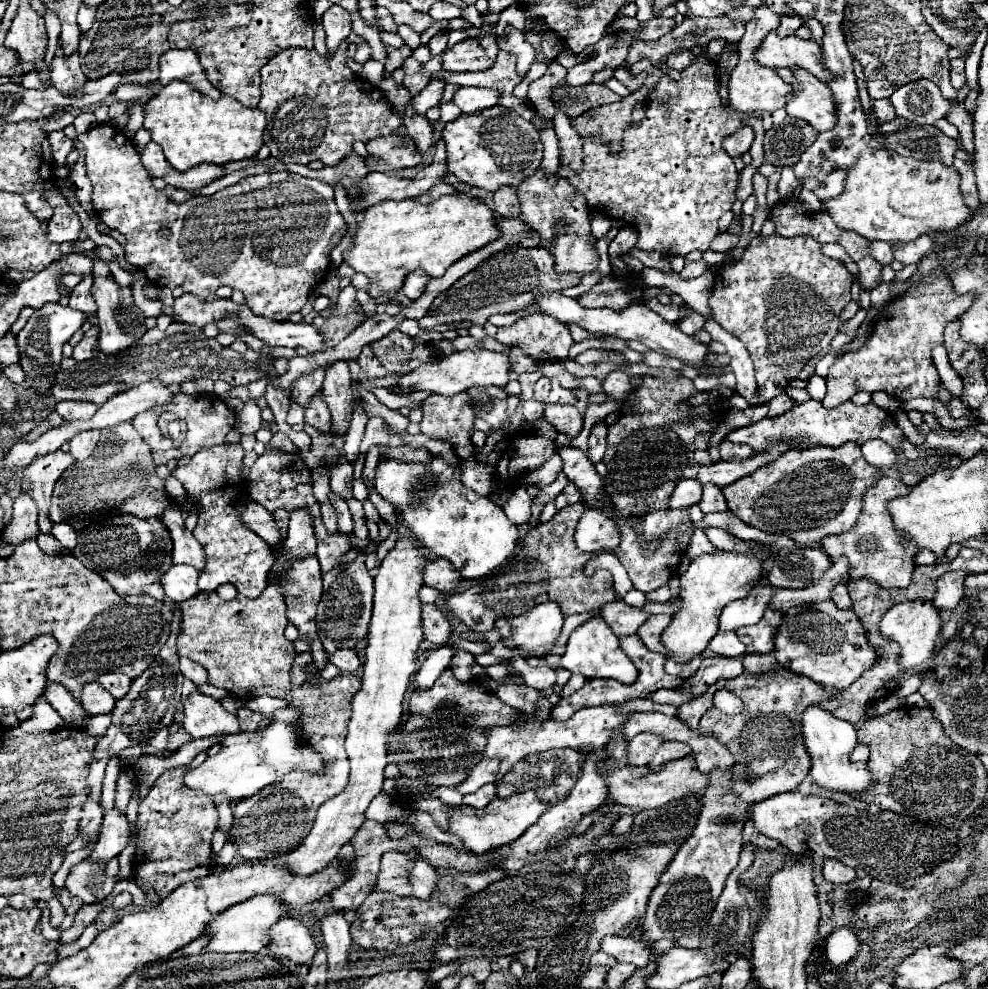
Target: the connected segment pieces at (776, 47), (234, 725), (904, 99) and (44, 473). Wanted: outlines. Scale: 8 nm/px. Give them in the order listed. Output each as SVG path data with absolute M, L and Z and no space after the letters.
M775 32L767 34L759 50L755 50L755 60L763 66L801 66L823 82L833 78L823 68L823 54L819 44L813 40L801 40L797 36L779 38Z
M193 690L187 700L183 702L185 706L185 720L183 728L187 734L193 738L205 738L205 736L225 736L225 734L239 734L239 718L237 714L227 712L219 700L205 696L197 690Z
M931 80L907 82L897 88L889 100L897 116L921 126L931 126L939 118L945 118L953 106L953 102L943 98L939 86L935 86Z
M53 450L51 454L45 454L43 458L35 458L31 466L23 470L23 490L31 490L33 500L39 506L39 530L49 534L53 524L49 520L49 506L51 506L51 492L57 482L57 478L63 474L65 468L69 468L75 460L69 452Z

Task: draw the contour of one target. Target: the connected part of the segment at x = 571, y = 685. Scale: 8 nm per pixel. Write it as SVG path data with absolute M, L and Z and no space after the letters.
M571 676L571 680L563 686L561 690L561 696L571 696L573 692L577 692L581 686L585 684L585 678L583 676Z

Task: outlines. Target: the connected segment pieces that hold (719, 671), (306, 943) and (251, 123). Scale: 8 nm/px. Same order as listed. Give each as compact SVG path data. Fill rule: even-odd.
M725 656L705 658L701 662L699 670L695 672L695 676L687 678L681 692L691 692L693 696L699 696L709 686L713 686L719 678L729 680L729 678L735 678L739 674L743 674L743 658L741 656L735 656L735 658L725 658Z
M281 918L269 930L269 938L271 942L267 944L267 952L279 962L287 960L291 964L311 964L313 954L317 952L311 930L295 918Z
M171 82L145 104L143 126L163 148L167 162L183 172L201 162L225 164L253 158L263 146L265 114L259 108L245 108L231 96L211 100L187 82Z

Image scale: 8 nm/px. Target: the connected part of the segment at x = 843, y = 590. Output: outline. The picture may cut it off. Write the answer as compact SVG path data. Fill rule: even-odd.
M845 584L835 586L835 590L831 592L831 598L835 600L835 604L837 604L841 610L851 608L851 598L849 598L849 594L847 594L847 586L845 586Z

